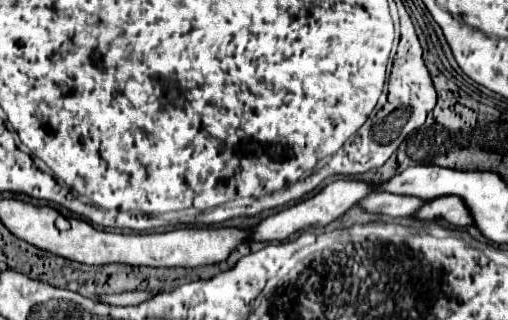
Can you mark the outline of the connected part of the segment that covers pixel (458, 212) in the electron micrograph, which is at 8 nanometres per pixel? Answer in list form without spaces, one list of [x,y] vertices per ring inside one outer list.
[[[442,196],[438,200],[426,202],[420,212],[412,214],[412,218],[422,220],[422,222],[432,222],[432,220],[446,220],[452,226],[470,226],[472,216],[468,214],[464,202],[458,196]]]

